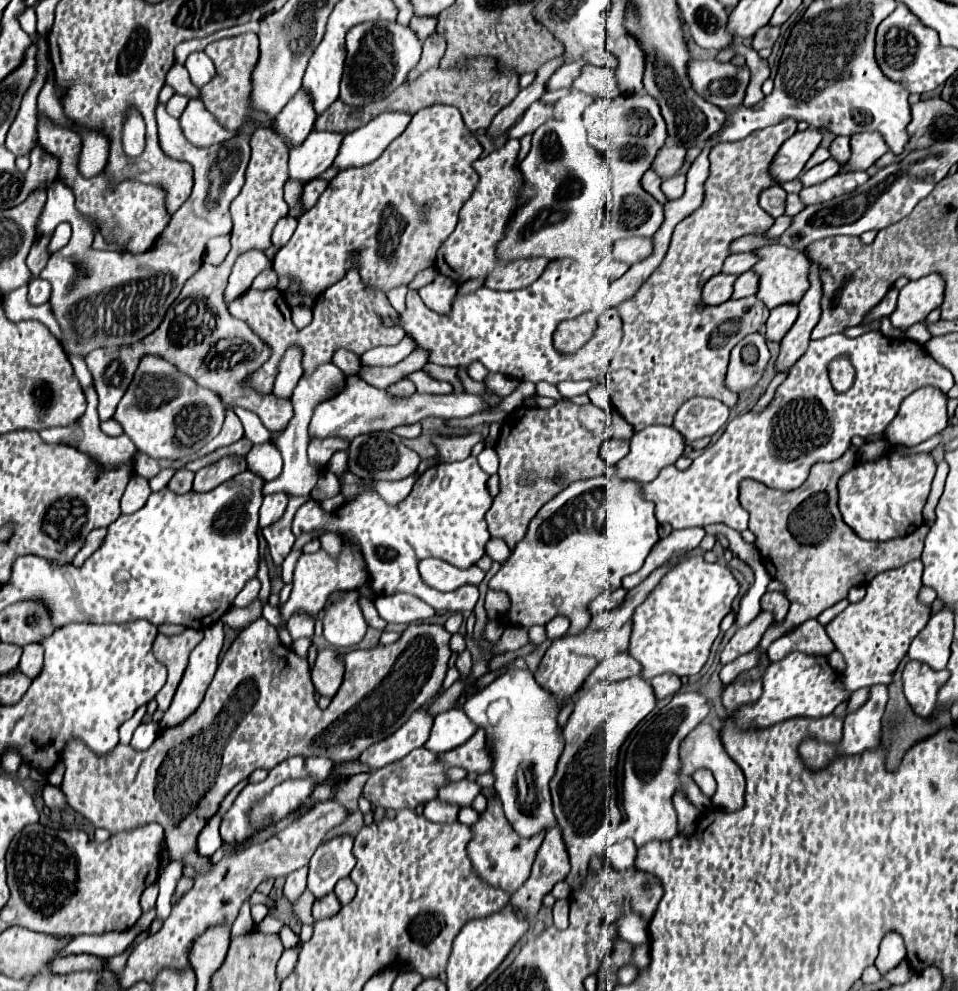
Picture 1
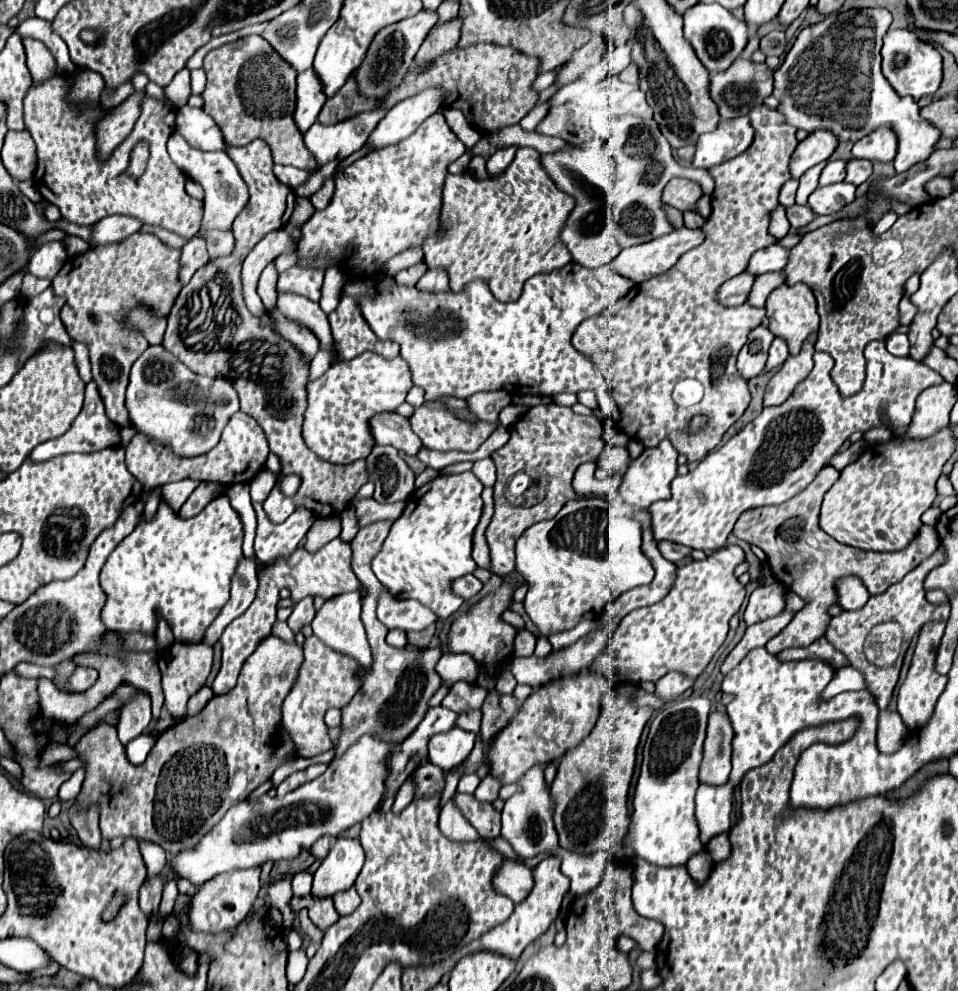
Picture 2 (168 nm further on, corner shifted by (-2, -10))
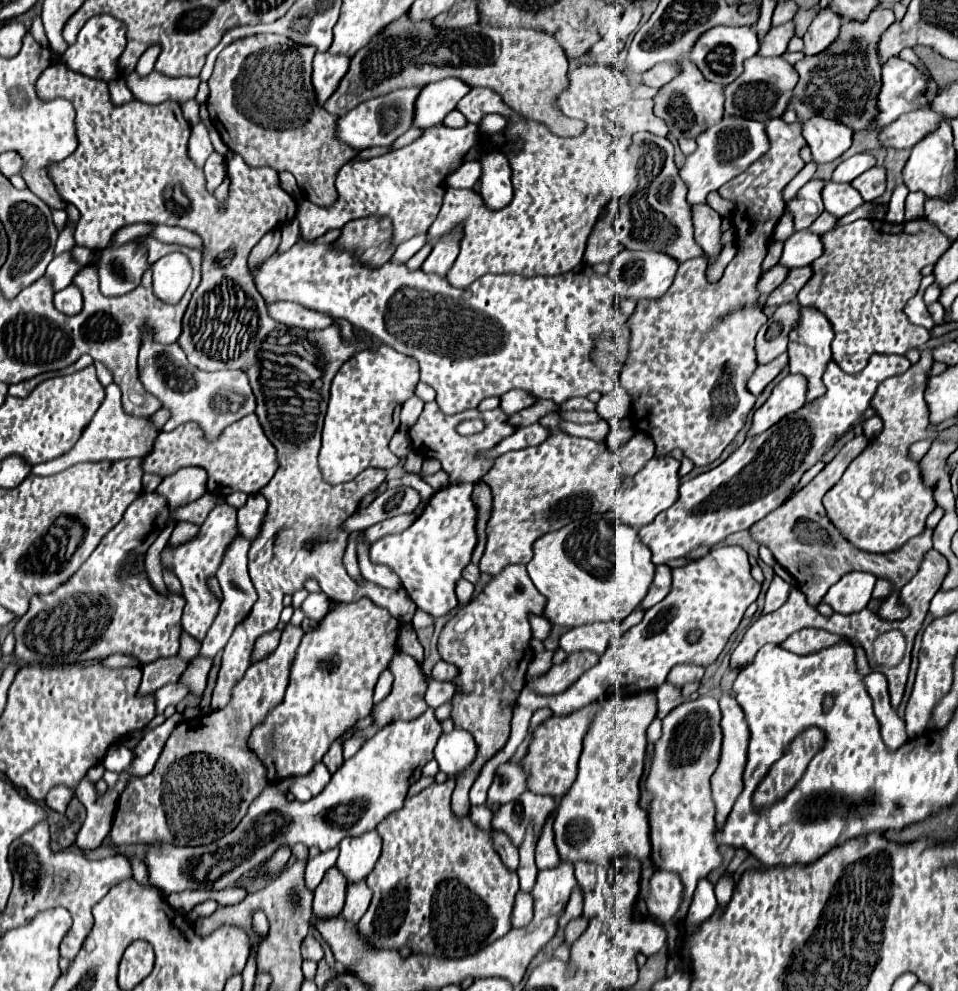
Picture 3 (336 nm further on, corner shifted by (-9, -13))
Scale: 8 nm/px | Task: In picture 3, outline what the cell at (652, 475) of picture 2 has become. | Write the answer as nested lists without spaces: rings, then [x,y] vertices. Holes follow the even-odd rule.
[[[654,457],[650,459],[634,477],[632,483],[628,483],[622,489],[622,499],[620,499],[620,511],[618,511],[618,519],[620,523],[626,523],[630,527],[642,527],[654,521],[654,517],[662,511],[666,511],[670,505],[674,505],[674,501],[678,499],[678,487],[680,487],[680,479],[678,479],[678,469],[680,469],[680,461],[672,459],[672,457]]]

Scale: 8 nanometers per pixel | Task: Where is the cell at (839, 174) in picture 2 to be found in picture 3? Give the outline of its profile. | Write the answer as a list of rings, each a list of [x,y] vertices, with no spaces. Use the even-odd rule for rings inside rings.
[[[858,153],[854,157],[850,157],[848,161],[840,163],[832,175],[832,181],[844,183],[844,181],[854,181],[858,175],[862,175],[864,171],[872,169],[876,165],[876,157],[872,157],[870,153]]]

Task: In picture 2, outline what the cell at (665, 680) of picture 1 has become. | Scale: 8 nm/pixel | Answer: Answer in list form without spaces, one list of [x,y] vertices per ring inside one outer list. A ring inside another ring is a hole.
[[[669,672],[667,676],[655,682],[655,696],[663,702],[673,702],[691,686],[693,686],[691,678],[681,676],[679,672]]]

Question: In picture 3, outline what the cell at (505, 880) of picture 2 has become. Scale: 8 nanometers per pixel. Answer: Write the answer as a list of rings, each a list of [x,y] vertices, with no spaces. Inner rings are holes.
[[[518,893],[514,911],[512,911],[512,927],[524,927],[532,919],[532,895]]]

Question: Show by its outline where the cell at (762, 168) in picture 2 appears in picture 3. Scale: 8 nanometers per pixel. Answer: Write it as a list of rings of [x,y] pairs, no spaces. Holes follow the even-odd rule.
[[[770,119],[766,123],[766,133],[770,137],[770,151],[750,165],[742,175],[730,179],[718,189],[724,199],[736,201],[736,241],[738,255],[726,267],[718,283],[710,283],[704,275],[702,259],[690,259],[678,267],[676,279],[668,293],[656,301],[640,301],[634,315],[630,317],[632,341],[630,355],[624,363],[624,369],[617,371],[617,362],[612,339],[600,339],[594,351],[594,359],[602,363],[604,371],[624,387],[632,397],[632,423],[634,429],[648,433],[656,445],[656,455],[666,455],[672,449],[682,449],[682,453],[696,465],[710,465],[720,457],[720,453],[730,445],[736,433],[744,427],[746,415],[754,407],[756,397],[746,389],[746,381],[754,373],[756,351],[754,337],[758,329],[766,323],[766,315],[754,303],[758,301],[756,283],[760,277],[760,265],[766,257],[766,245],[772,237],[774,225],[784,213],[784,187],[796,177],[804,167],[800,149],[806,145],[800,123],[784,123],[782,119]]]

